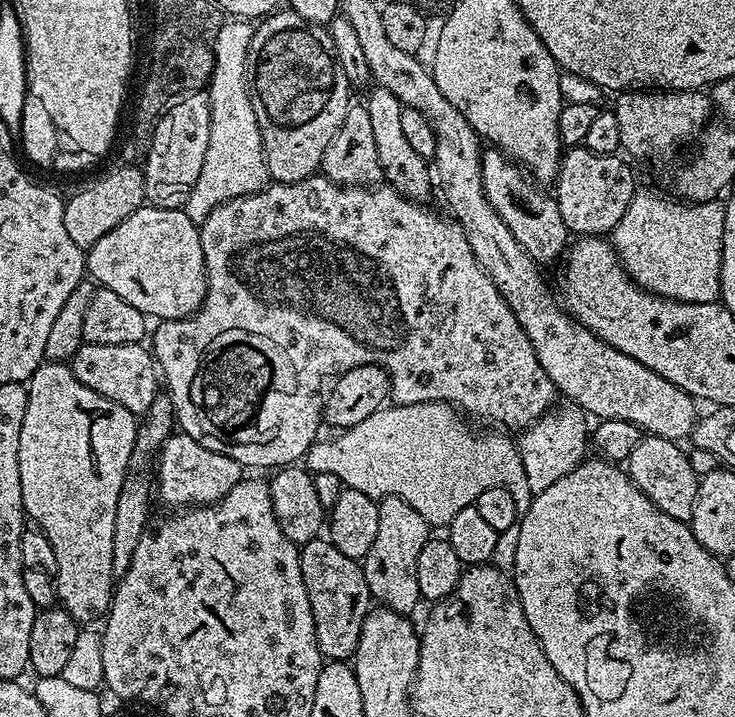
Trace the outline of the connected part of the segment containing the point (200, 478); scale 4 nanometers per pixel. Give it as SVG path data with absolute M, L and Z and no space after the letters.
M172 434L161 445L154 464L154 484L161 496L172 506L203 506L221 500L242 479L242 466L221 452L206 450L202 442L183 434Z

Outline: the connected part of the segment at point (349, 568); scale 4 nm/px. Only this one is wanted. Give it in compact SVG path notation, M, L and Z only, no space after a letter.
M317 538L303 545L300 548L300 565L306 594L310 598L310 610L314 614L316 645L320 647L321 657L325 661L351 661L355 657L358 638L362 634L362 622L370 611L370 597L363 567L357 561L346 558L346 554L342 554L342 550L338 550L338 546L334 546L327 538Z

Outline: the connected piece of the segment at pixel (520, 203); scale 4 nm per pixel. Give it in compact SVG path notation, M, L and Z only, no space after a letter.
M489 147L480 157L482 164L482 186L490 206L506 222L510 234L518 238L518 246L530 254L530 258L541 266L561 259L570 244L570 233L555 199L541 190L513 161L497 148Z

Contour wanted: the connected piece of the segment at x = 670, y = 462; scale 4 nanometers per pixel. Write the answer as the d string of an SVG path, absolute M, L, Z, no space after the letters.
M645 435L630 453L630 458L626 462L626 471L638 486L638 490L642 490L642 494L646 494L646 498L650 498L650 502L654 502L658 510L670 514L670 518L688 522L694 514L700 477L694 472L689 453L680 448L683 447L677 441L667 440L661 436Z

